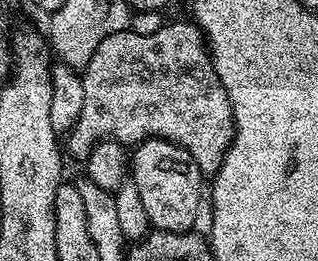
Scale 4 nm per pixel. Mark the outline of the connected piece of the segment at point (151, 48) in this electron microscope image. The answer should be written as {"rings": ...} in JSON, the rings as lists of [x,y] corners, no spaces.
{"rings":[[[193,22],[170,23],[155,31],[131,29],[112,33],[112,37],[104,37],[104,41],[96,45],[96,53],[92,53],[92,61],[88,61],[81,76],[84,81],[84,109],[80,109],[80,117],[64,143],[69,158],[71,155],[84,161],[91,147],[102,139],[114,139],[123,145],[137,145],[146,139],[167,139],[190,154],[203,176],[213,177],[218,172],[234,139],[232,105],[224,85],[220,85],[202,30]]]}

